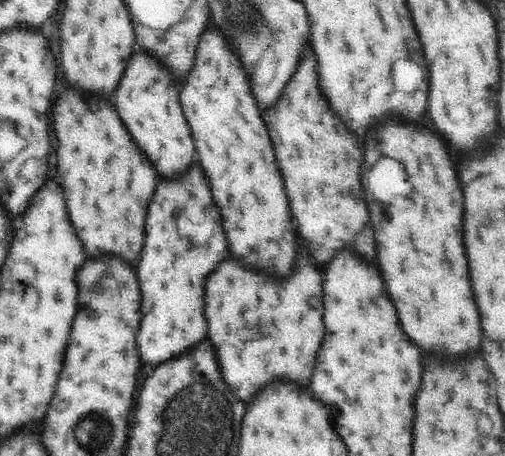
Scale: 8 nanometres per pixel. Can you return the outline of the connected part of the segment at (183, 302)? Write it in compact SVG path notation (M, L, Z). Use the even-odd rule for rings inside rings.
M194 163L190 171L178 179L160 179L148 207L146 241L136 267L144 315L138 333L138 347L142 363L150 363L154 367L172 359L174 355L182 355L206 337L208 323L204 317L204 281L210 271L228 255L228 243L222 227L214 231L214 235L208 239L210 243L202 245L186 245L184 241L190 239L178 235L176 217L188 205L188 201L204 201L204 205L214 205L214 217L220 215L200 163Z

